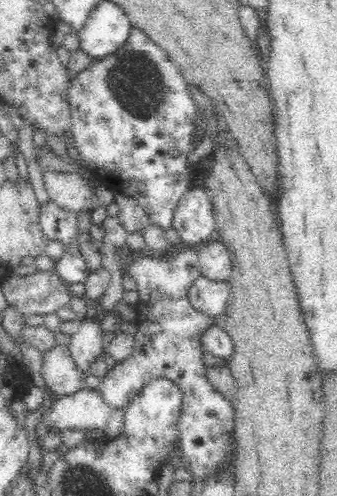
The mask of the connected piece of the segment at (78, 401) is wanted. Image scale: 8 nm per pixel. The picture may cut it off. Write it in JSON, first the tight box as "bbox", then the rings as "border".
{"bbox":[35,387,124,442],"border":[[[86,387],[79,389],[75,394],[56,397],[51,409],[43,416],[37,432],[35,432],[35,441],[42,442],[42,436],[47,432],[45,430],[47,425],[52,425],[52,427],[56,427],[60,431],[64,431],[66,428],[82,429],[82,431],[90,430],[99,434],[102,438],[109,439],[117,436],[124,423],[124,411],[122,409],[114,409],[107,406],[100,392]]]}

